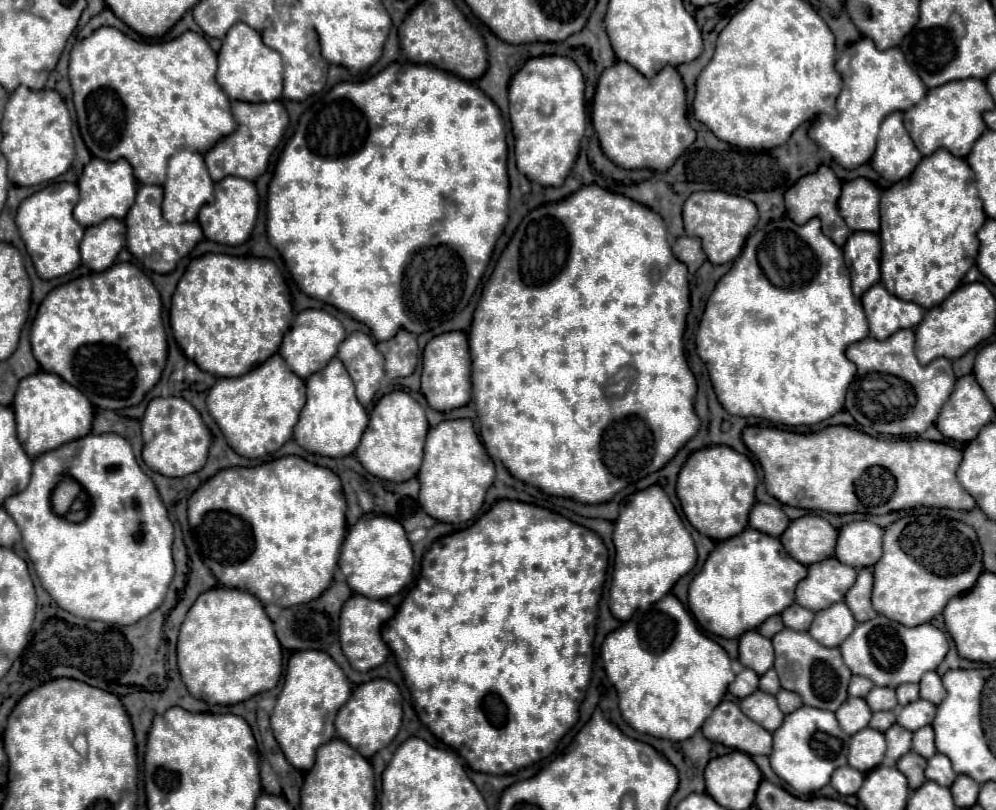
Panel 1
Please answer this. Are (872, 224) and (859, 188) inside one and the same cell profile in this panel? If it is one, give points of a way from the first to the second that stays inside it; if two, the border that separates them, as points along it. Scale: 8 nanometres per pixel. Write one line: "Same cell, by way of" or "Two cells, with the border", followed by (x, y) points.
Same cell, by way of (867, 219), (874, 197)

